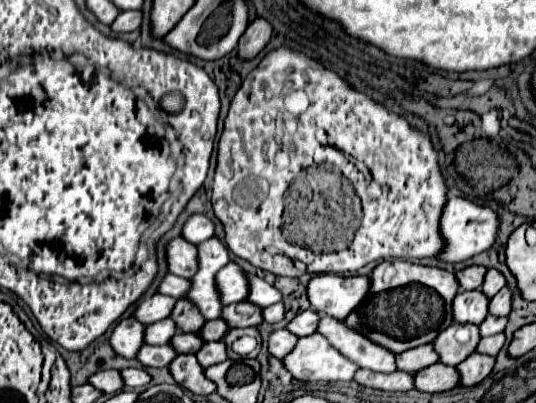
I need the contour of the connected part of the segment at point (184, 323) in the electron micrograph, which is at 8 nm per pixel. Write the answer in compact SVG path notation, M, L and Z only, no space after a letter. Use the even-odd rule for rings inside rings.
M179 299L175 303L169 319L173 319L177 329L183 331L183 333L197 333L205 323L205 319L201 317L199 309L193 307L191 301L185 301L185 299Z

